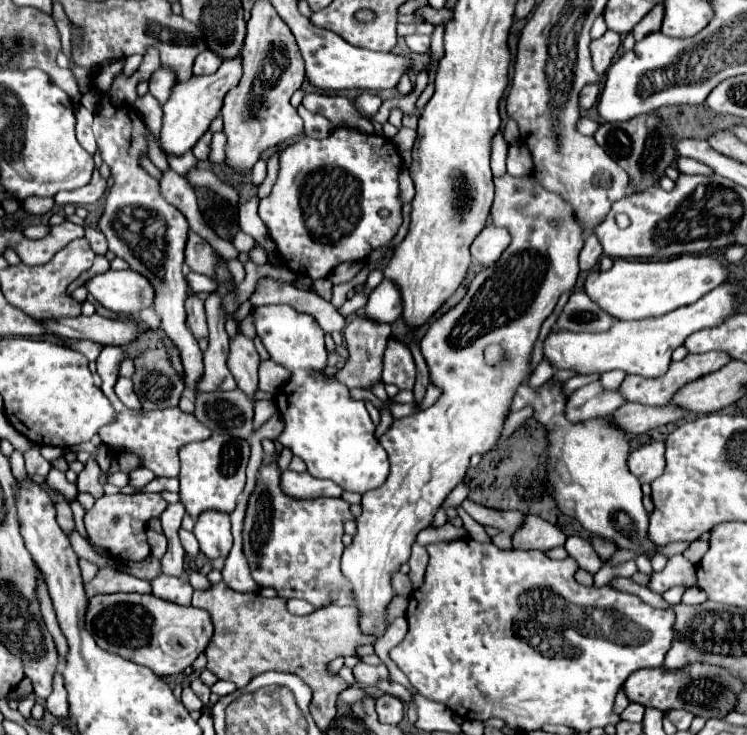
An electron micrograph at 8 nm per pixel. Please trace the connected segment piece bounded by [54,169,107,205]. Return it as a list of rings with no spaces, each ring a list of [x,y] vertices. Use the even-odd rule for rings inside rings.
[[[95,169],[93,171],[93,179],[91,179],[89,185],[81,187],[81,189],[75,189],[75,191],[61,191],[61,193],[55,195],[54,200],[59,205],[65,205],[65,203],[91,205],[91,203],[97,203],[101,199],[105,189],[107,189],[107,183],[105,183],[105,179],[101,179],[99,171]]]

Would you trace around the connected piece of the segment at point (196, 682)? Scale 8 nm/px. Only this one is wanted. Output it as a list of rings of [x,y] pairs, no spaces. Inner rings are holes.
[[[193,679],[193,681],[191,681],[191,689],[193,689],[195,695],[203,701],[205,707],[211,707],[211,701],[209,701],[211,691],[209,691],[209,687],[207,687],[205,683],[201,683],[201,679]]]

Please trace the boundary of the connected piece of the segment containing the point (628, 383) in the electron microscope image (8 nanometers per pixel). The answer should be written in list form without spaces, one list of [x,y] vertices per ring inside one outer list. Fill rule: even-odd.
[[[709,351],[709,353],[701,353],[701,355],[687,355],[683,361],[671,363],[669,371],[661,377],[655,379],[643,379],[639,375],[627,375],[625,381],[621,383],[619,391],[625,395],[627,401],[635,401],[635,403],[643,403],[643,405],[667,405],[671,403],[673,395],[687,383],[705,377],[717,369],[721,369],[723,365],[727,365],[731,361],[731,357],[727,357],[727,353],[719,353],[719,351]]]

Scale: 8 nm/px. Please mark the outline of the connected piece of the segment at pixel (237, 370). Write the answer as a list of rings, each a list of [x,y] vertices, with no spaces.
[[[237,331],[237,335],[231,339],[231,353],[229,353],[229,369],[237,381],[237,387],[253,397],[257,389],[257,369],[259,369],[259,355],[253,345],[253,339]]]

